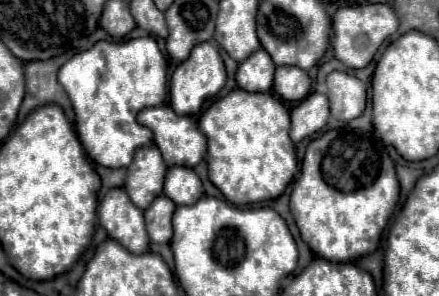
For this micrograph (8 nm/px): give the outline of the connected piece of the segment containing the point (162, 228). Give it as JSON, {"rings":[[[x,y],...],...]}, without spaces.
{"rings":[[[167,196],[155,198],[151,206],[145,210],[145,224],[151,242],[167,244],[173,236],[173,226],[171,226],[171,216],[175,212],[175,204]]]}

